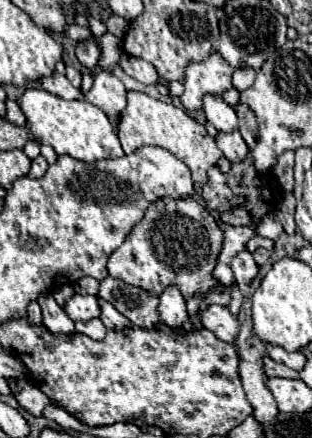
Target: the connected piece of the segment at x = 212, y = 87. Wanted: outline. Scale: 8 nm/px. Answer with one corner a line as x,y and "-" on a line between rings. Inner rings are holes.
211,51
207,59
199,63
189,63
185,69
185,91
179,97
183,107
193,111
201,109
201,97
207,93
221,95
231,89
231,75
235,67
229,65
219,51

